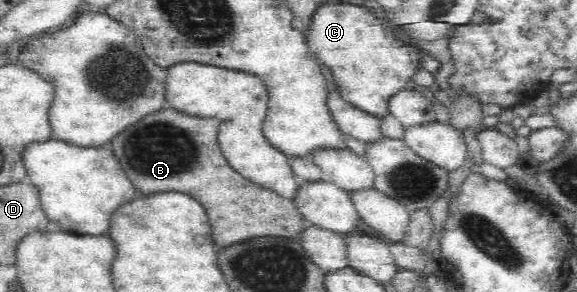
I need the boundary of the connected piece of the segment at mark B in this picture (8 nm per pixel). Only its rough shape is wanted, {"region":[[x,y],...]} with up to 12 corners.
{"region":[[173,107],[120,132],[141,192],[203,204],[213,240],[299,240],[294,201],[239,174],[217,119]]}

